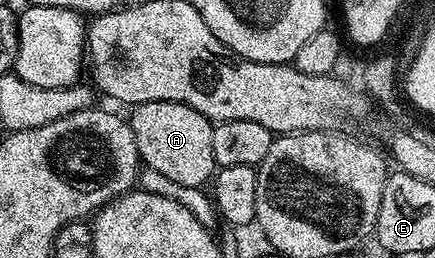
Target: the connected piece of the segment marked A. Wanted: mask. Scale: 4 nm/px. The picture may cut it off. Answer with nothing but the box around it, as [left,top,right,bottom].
[127,101,218,189]

